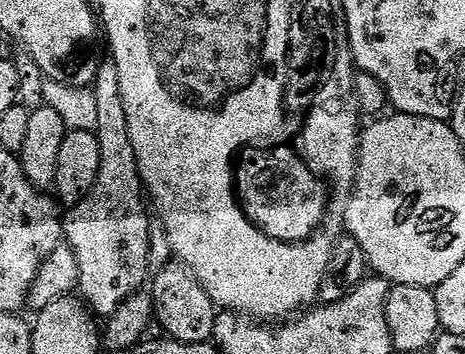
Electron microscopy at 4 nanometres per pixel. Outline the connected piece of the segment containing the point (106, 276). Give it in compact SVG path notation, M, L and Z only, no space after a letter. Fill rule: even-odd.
M106 58L106 61L103 59L99 63L98 77L94 79L92 90L96 94L96 106L100 110L100 122L96 133L100 142L100 174L88 198L73 205L65 213L64 240L72 246L80 266L78 292L81 299L88 305L90 312L99 317L102 315L102 318L109 318L126 299L143 291L142 283L151 275L149 246L152 226L150 216L146 213L148 200L144 195L136 150L132 146L132 134L128 130L128 113L124 110L124 94L120 90L120 74L114 59Z

